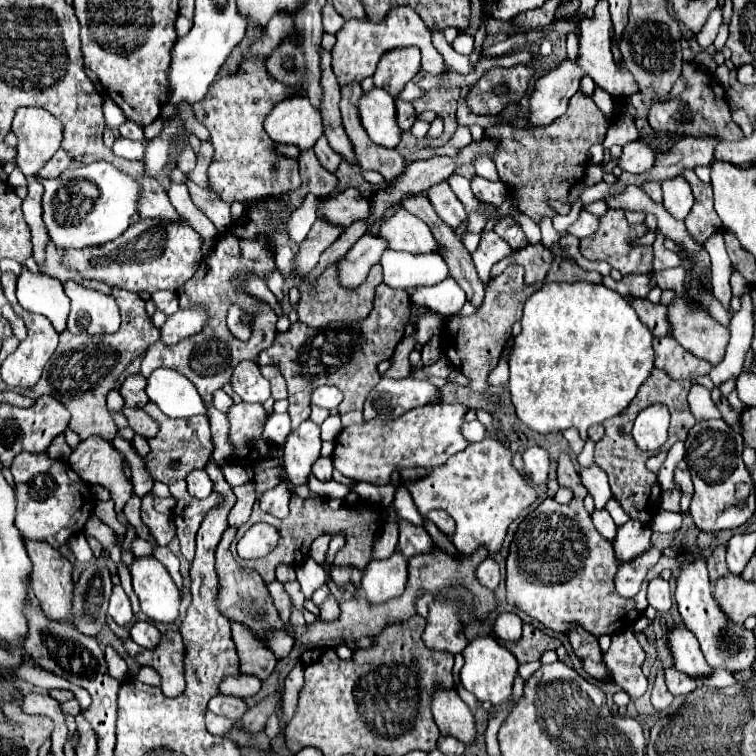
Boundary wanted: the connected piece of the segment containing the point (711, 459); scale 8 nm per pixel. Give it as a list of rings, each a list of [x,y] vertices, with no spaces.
[[[707,420],[707,422],[697,422],[691,430],[689,436],[685,440],[685,462],[689,466],[691,472],[691,480],[695,486],[695,494],[689,506],[689,514],[693,516],[693,522],[699,530],[703,532],[717,532],[723,528],[739,528],[741,524],[745,524],[753,512],[755,512],[755,486],[751,480],[751,474],[741,458],[743,454],[743,438],[741,434],[733,438],[733,430],[723,422],[723,420]]]

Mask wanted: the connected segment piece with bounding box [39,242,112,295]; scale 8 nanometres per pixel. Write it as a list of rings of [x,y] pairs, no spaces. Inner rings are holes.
[[[47,242],[47,246],[45,246],[45,262],[39,264],[39,272],[61,280],[61,284],[73,280],[73,282],[77,282],[77,284],[81,284],[81,286],[85,286],[85,288],[93,288],[93,290],[99,290],[99,292],[103,292],[103,294],[107,295],[112,294],[112,288],[107,284],[85,279],[79,276],[77,272],[73,272],[73,270],[65,270],[65,268],[61,266],[61,252],[59,252],[51,242]]]

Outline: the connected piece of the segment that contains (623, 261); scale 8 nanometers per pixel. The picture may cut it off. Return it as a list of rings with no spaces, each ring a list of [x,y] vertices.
[[[609,208],[605,216],[599,218],[599,228],[593,236],[583,238],[579,248],[581,254],[589,260],[605,260],[611,268],[617,268],[621,274],[631,274],[631,272],[651,272],[653,270],[653,248],[651,246],[635,246],[633,242],[641,238],[649,228],[645,224],[635,224],[631,226],[625,220],[623,210],[613,210]]]

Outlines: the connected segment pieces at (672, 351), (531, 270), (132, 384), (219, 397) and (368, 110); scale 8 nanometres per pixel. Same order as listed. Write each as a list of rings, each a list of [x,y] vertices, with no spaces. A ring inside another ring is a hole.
[[[673,336],[655,338],[653,348],[655,348],[655,368],[667,372],[673,378],[687,378],[693,382],[697,376],[709,374],[709,370],[713,368],[713,364],[709,364],[707,360],[701,360],[683,350]]]
[[[541,244],[525,246],[525,282],[535,284],[545,278],[549,266],[553,262],[553,254]]]
[[[133,374],[125,378],[119,392],[125,398],[127,408],[143,408],[149,402],[149,396],[145,394],[145,384],[147,384],[147,378],[141,374]]]
[[[217,390],[217,392],[213,394],[213,406],[217,406],[217,410],[221,410],[221,412],[227,414],[227,410],[231,408],[231,404],[233,404],[231,396],[227,396],[223,390]]]
[[[373,88],[369,94],[363,94],[359,102],[361,124],[367,130],[369,138],[385,148],[395,148],[401,140],[401,128],[397,124],[395,100],[381,88]]]

